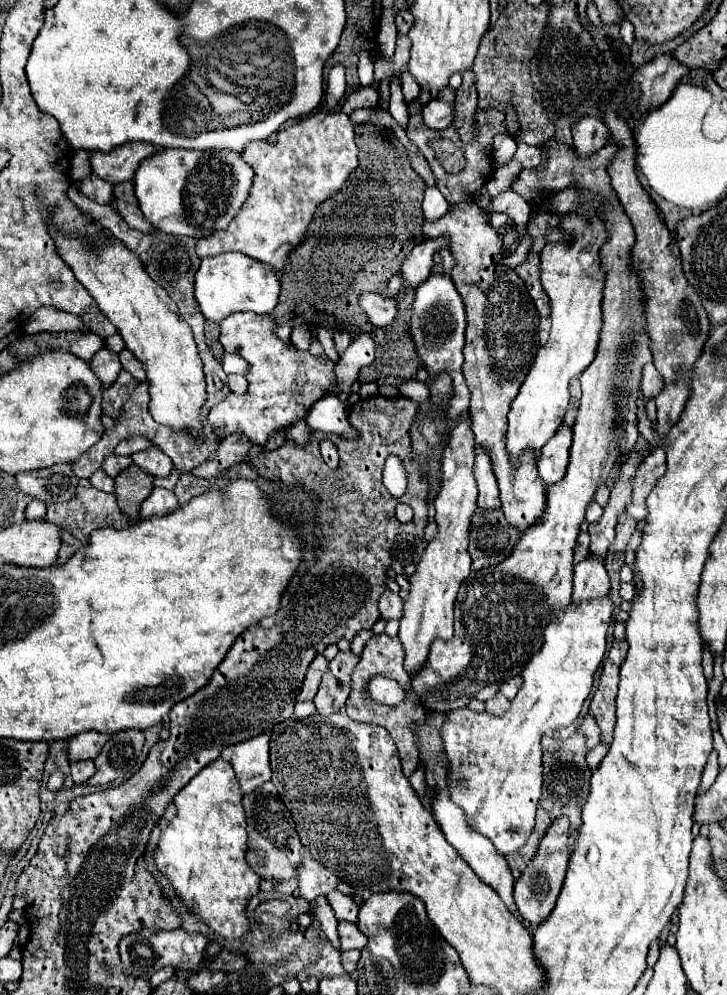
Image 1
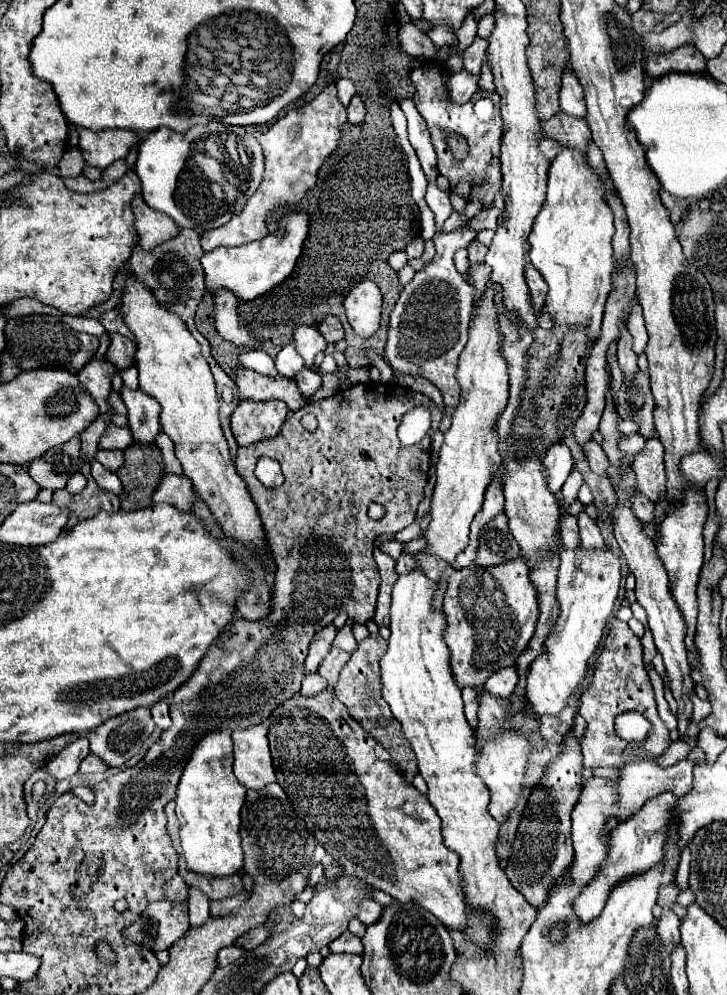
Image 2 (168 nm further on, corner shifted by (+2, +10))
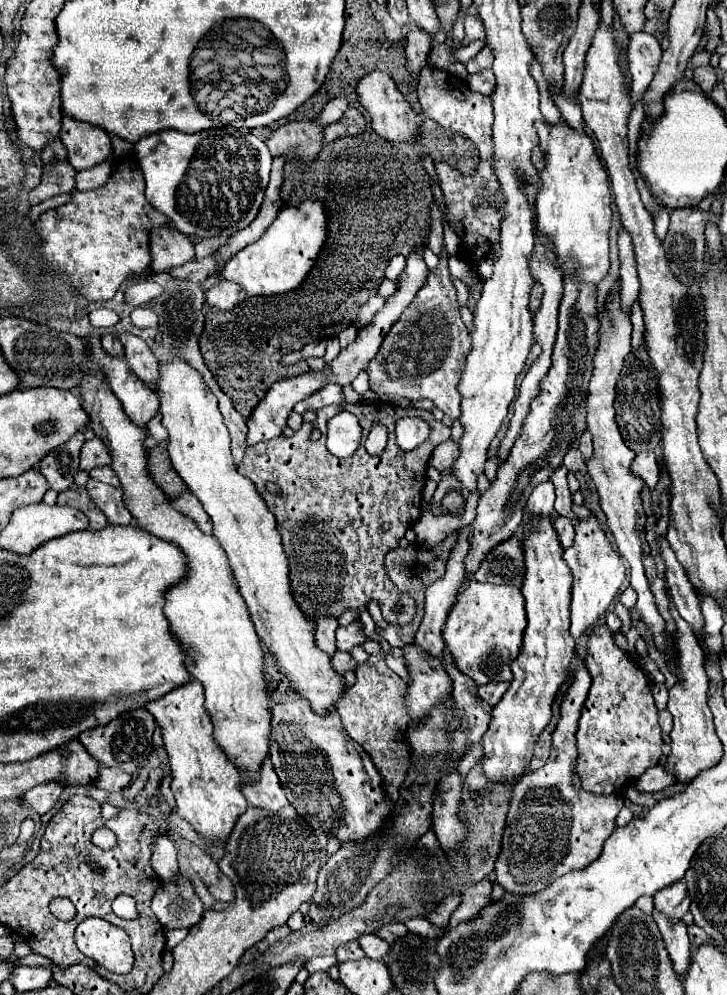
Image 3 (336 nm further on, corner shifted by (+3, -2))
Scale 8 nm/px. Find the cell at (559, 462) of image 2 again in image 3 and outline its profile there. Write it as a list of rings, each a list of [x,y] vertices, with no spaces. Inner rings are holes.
[[[542,482],[530,494],[530,498],[526,502],[526,514],[528,514],[528,518],[532,518],[532,516],[550,518],[552,516],[552,510],[554,510],[552,482]]]

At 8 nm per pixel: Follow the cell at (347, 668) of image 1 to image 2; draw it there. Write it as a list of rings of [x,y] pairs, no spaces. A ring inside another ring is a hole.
[[[343,626],[341,630],[337,630],[337,636],[333,640],[333,646],[339,648],[339,650],[345,650],[345,652],[353,652],[357,648],[357,642],[353,638],[353,632],[349,626]]]

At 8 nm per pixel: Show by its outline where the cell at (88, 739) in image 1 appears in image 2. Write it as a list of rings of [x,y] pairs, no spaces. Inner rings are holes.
[[[79,736],[75,742],[71,742],[69,746],[65,746],[59,754],[55,754],[51,758],[51,762],[47,764],[49,774],[55,780],[63,780],[63,778],[73,778],[75,772],[79,770],[81,760],[89,754],[89,740],[85,736]]]

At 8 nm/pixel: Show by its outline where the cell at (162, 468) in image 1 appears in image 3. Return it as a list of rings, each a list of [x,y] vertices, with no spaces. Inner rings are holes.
[[[90,336],[86,338],[86,342],[92,348],[92,358],[96,358],[102,364],[108,376],[110,388],[120,398],[124,412],[138,426],[146,426],[146,422],[150,422],[150,418],[158,412],[158,406],[160,406],[156,392],[150,390],[140,378],[136,378],[136,374],[132,374],[132,368],[128,366],[124,356],[108,358],[108,354],[104,354],[100,346],[98,336]]]

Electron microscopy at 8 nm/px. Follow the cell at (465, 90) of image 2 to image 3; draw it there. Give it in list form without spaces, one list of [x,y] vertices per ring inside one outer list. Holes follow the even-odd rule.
[[[482,70],[482,72],[476,72],[476,74],[470,74],[468,78],[468,88],[474,90],[474,92],[480,92],[480,94],[486,94],[490,96],[492,94],[492,86],[496,86],[496,78],[492,78],[492,70]]]

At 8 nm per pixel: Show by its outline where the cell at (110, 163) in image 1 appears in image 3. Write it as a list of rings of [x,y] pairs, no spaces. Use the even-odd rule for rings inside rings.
[[[66,114],[62,116],[62,128],[60,128],[60,140],[64,144],[64,148],[68,150],[68,162],[76,168],[76,170],[86,170],[92,168],[100,162],[104,162],[110,156],[110,138],[108,134],[98,128],[92,126],[88,122],[80,122],[76,118],[68,118]]]

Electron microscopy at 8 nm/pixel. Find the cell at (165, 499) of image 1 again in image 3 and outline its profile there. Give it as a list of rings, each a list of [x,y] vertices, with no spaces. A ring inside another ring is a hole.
[[[184,492],[184,494],[182,494],[180,498],[176,498],[172,504],[174,504],[182,514],[186,514],[188,518],[192,518],[204,534],[212,534],[212,520],[210,520],[210,516],[204,512],[200,500],[198,500],[192,492]]]

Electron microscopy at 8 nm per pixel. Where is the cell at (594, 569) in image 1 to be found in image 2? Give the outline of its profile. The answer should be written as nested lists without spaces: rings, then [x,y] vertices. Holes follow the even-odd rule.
[[[581,512],[577,516],[577,520],[579,520],[579,534],[581,534],[581,546],[583,546],[583,550],[605,548],[605,542],[601,538],[601,532],[599,532],[597,522],[591,520],[585,512]]]

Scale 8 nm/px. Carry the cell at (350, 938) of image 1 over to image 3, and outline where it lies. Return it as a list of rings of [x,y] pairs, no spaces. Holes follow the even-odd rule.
[[[364,934],[364,936],[360,936],[358,938],[358,944],[366,952],[366,956],[372,958],[372,960],[384,958],[388,954],[388,950],[390,950],[390,946],[382,938],[378,938],[376,934]]]

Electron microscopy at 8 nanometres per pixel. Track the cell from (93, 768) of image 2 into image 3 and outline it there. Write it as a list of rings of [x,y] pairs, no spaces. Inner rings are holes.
[[[100,766],[98,778],[96,778],[94,786],[96,786],[96,788],[102,788],[102,790],[106,790],[106,792],[118,792],[118,790],[122,790],[124,786],[128,786],[130,780],[132,780],[132,776],[130,776],[128,772]]]

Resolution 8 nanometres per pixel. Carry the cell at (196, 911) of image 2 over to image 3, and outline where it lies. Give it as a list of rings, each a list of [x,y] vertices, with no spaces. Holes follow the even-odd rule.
[[[158,836],[152,844],[152,856],[150,856],[150,866],[160,878],[170,878],[172,874],[176,876],[178,864],[176,864],[176,848],[170,842],[168,836]]]

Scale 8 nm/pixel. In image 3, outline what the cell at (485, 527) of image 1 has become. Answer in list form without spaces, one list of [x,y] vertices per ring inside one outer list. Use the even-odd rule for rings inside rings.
[[[512,536],[510,540],[498,544],[492,554],[482,562],[480,570],[474,574],[478,582],[490,584],[510,584],[520,588],[524,582],[524,548],[522,540]]]

